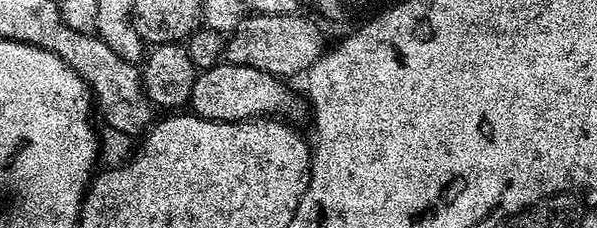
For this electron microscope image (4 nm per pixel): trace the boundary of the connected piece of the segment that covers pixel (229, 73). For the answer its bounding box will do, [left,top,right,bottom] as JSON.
[188,60,298,122]

